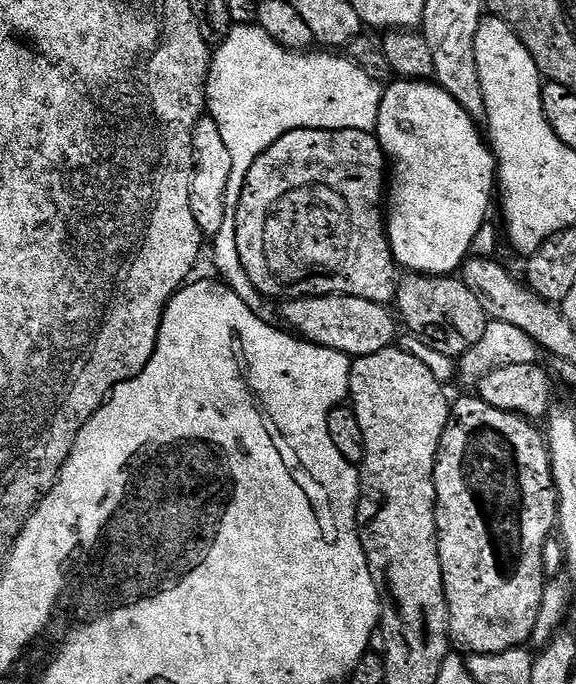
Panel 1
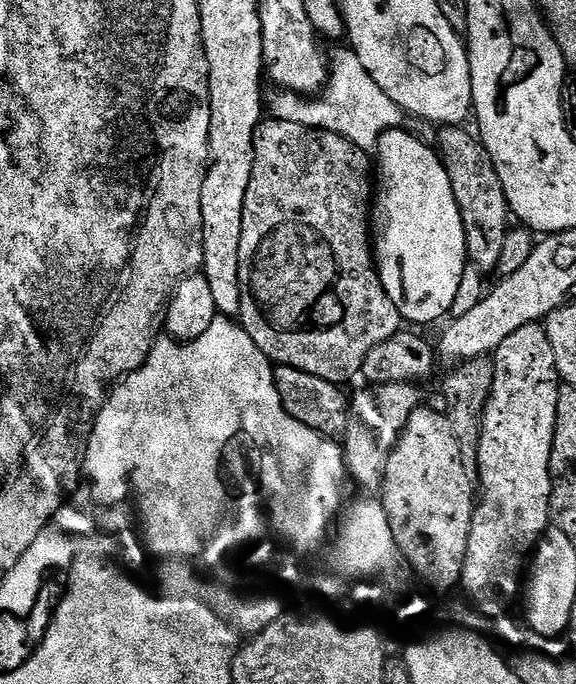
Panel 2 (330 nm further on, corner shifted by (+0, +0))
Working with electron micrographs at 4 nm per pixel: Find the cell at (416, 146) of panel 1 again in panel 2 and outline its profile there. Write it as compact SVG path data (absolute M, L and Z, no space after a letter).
M404 126L398 128L392 128L386 134L382 134L382 138L379 140L379 142L376 143L376 147L374 149L374 168L375 171L378 173L378 183L375 185L374 188L374 207L371 209L370 212L370 235L374 245L374 259L376 261L376 273L380 276L380 281L382 282L382 286L386 290L386 294L390 294L390 302L394 302L394 306L398 306L398 310L400 311L401 321L408 323L409 320L409 322L412 323L409 325L418 326L414 324L432 324L435 322L435 320L442 319L444 315L447 317L449 313L451 313L452 307L454 306L454 298L457 297L458 286L461 285L463 270L468 265L469 258L468 258L468 251L466 250L466 230L462 226L462 214L458 210L458 202L454 198L454 186L450 186L450 174L446 170L444 161L441 160L439 151L437 151L437 149L433 147L433 145L431 148L430 145L423 144L423 142L420 141L418 137L411 136L411 134L408 133L406 129L407 127Z

